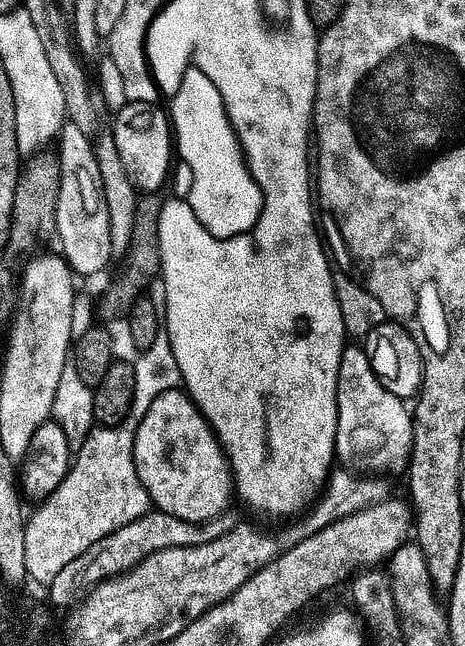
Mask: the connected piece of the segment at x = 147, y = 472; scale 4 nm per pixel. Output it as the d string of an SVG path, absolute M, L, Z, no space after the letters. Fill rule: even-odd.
M185 391L162 392L151 401L152 412L144 416L140 429L134 432L136 442L136 469L140 485L148 491L148 499L159 511L188 520L192 524L207 525L208 520L216 520L234 500L232 466L224 452L212 425L201 412L195 401Z

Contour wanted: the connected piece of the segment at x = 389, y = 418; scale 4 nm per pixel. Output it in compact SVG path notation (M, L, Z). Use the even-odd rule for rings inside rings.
M345 347L340 367L340 393L338 394L338 414L341 425L346 429L356 429L356 436L364 436L368 444L376 444L384 452L384 460L400 460L404 452L412 452L416 445L414 416L409 405L382 386L382 382L372 369L372 358L360 348ZM376 424L380 424L380 436L376 436Z

